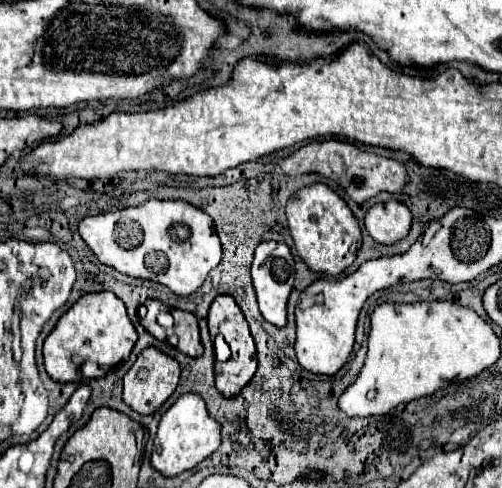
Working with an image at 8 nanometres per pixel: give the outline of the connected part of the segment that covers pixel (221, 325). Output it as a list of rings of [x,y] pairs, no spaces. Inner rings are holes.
[[[219,295],[215,297],[215,301],[209,307],[209,331],[211,333],[221,333],[227,341],[227,345],[231,347],[231,357],[225,363],[215,361],[215,383],[217,389],[225,395],[225,397],[233,397],[237,395],[255,375],[257,371],[257,353],[255,353],[255,343],[253,337],[249,333],[249,325],[239,309],[239,305],[235,303],[233,297],[229,295]]]

